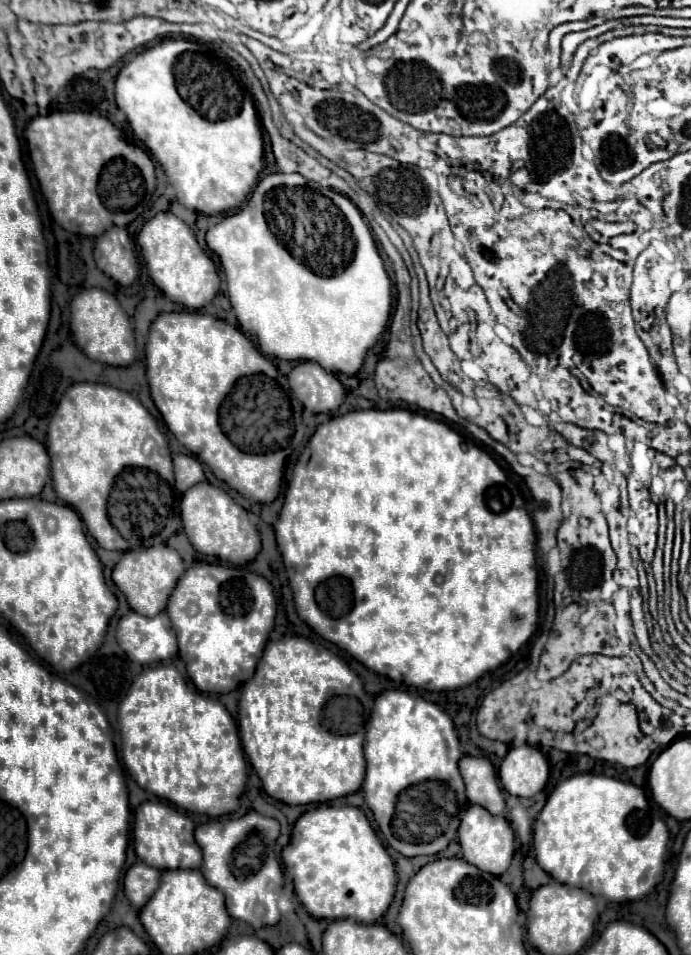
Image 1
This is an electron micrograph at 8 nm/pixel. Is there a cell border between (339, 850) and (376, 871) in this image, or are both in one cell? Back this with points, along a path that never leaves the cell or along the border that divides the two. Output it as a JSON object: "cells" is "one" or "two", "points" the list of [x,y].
{"cells":"one","points":[[358,865]]}

